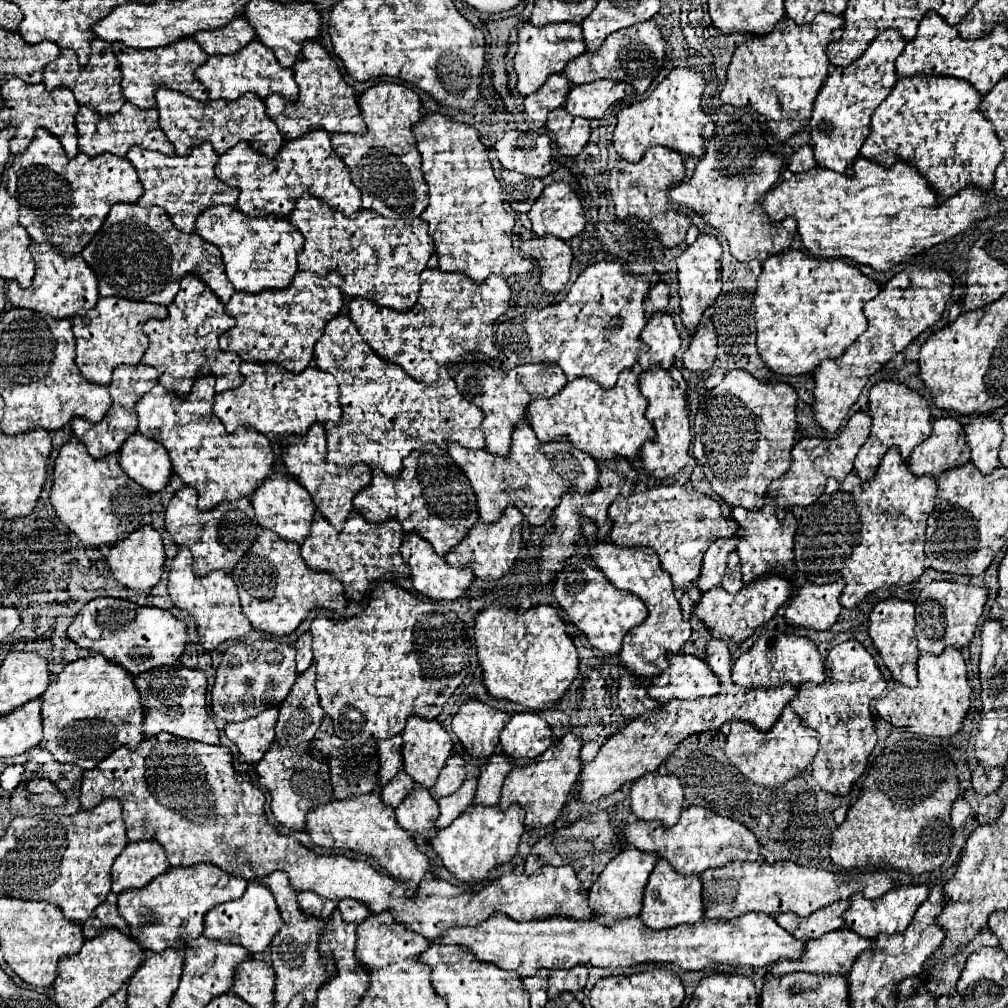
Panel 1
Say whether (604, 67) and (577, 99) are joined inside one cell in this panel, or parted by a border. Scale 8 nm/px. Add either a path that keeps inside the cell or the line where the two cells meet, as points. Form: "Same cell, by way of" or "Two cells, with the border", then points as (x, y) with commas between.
Two cells, with the border (571, 86), (591, 83), (596, 81), (596, 79), (617, 79), (632, 85), (636, 95)

